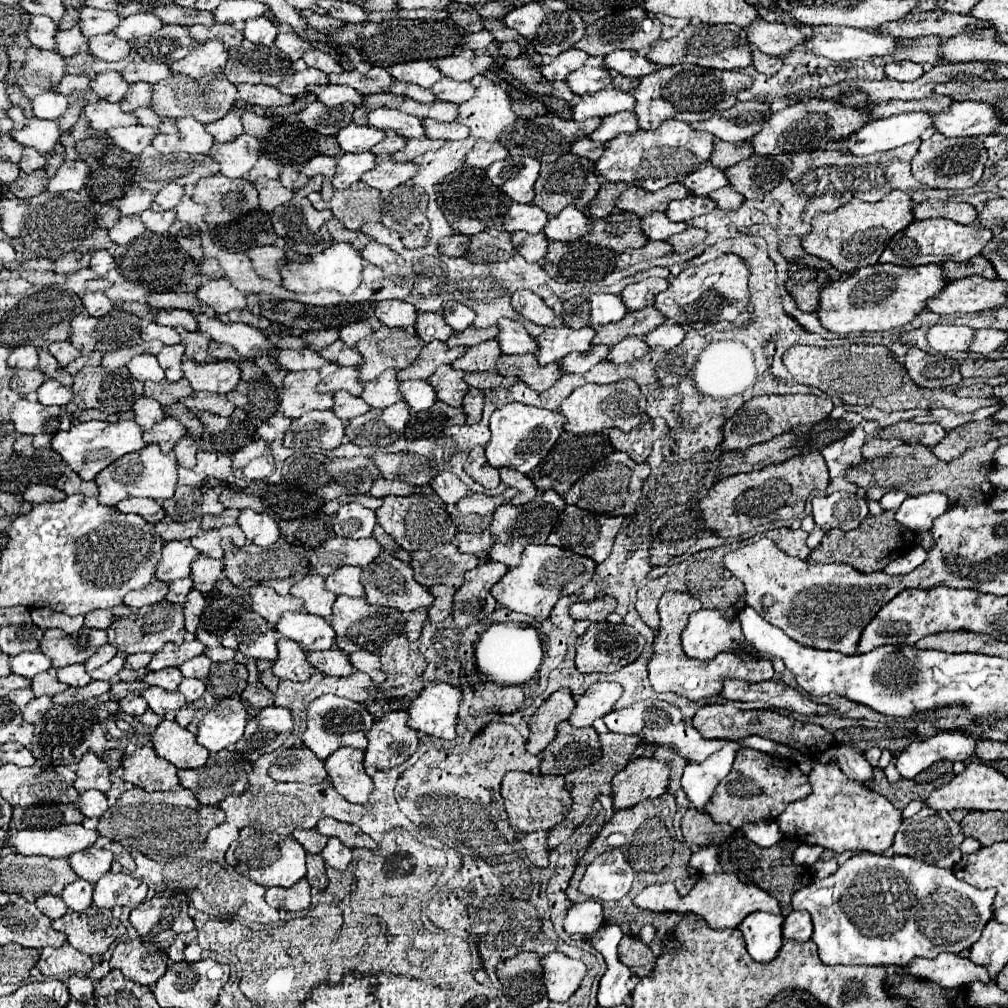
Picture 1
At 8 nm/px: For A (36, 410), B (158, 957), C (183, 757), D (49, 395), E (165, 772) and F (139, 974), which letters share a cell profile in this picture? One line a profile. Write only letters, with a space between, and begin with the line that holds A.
A
B F
C
D
E

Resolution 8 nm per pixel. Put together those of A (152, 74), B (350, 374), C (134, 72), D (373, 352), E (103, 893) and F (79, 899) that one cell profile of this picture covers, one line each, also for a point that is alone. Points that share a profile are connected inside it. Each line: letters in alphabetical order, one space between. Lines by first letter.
A C
B
D
E
F

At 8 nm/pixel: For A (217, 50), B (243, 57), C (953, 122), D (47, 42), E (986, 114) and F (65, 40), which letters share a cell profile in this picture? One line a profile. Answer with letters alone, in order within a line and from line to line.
A
B
C E
D
F

